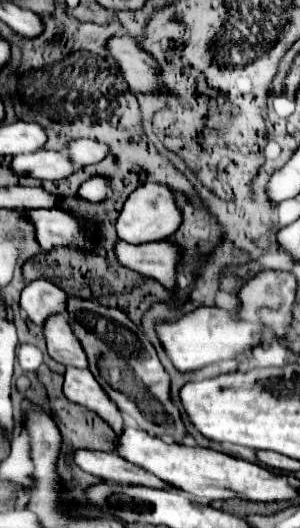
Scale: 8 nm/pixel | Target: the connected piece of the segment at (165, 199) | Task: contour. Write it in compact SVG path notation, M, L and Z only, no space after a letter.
M144 182L128 196L120 212L116 230L118 230L120 240L124 242L144 244L144 242L154 242L154 240L166 240L180 228L180 224L182 224L182 210L170 186L158 184L158 182Z

